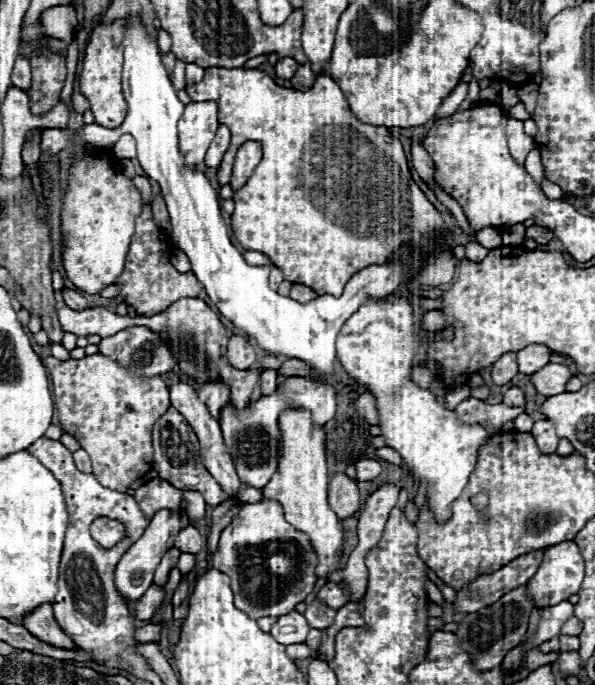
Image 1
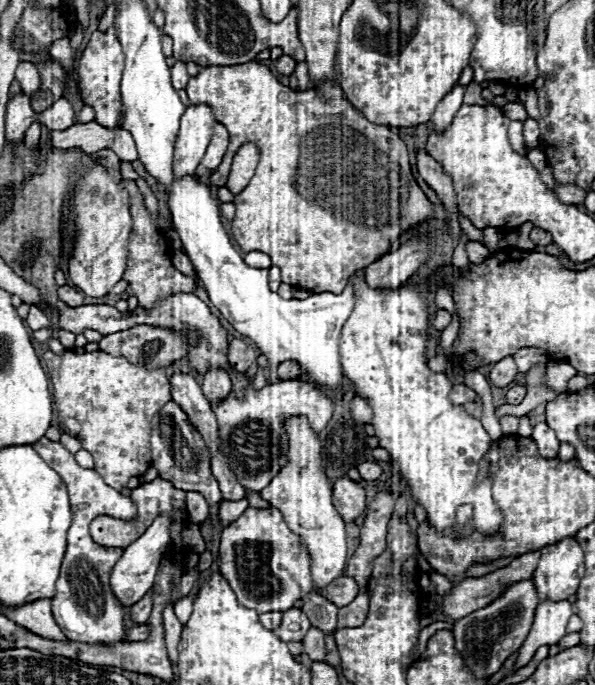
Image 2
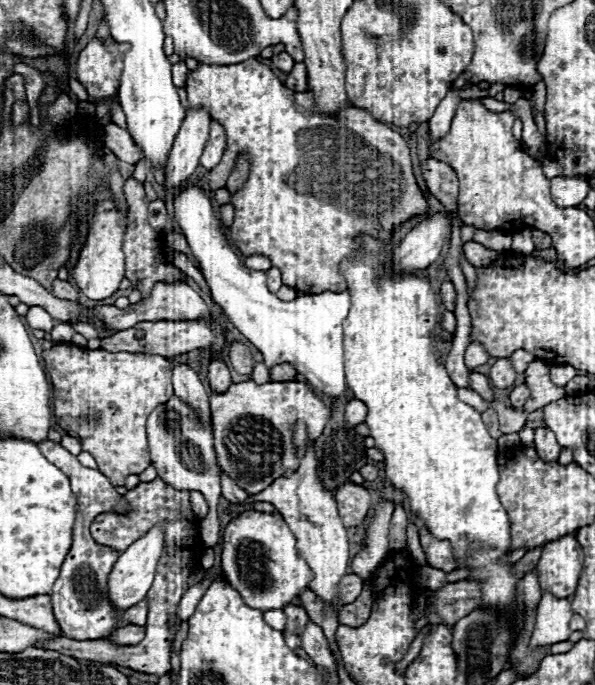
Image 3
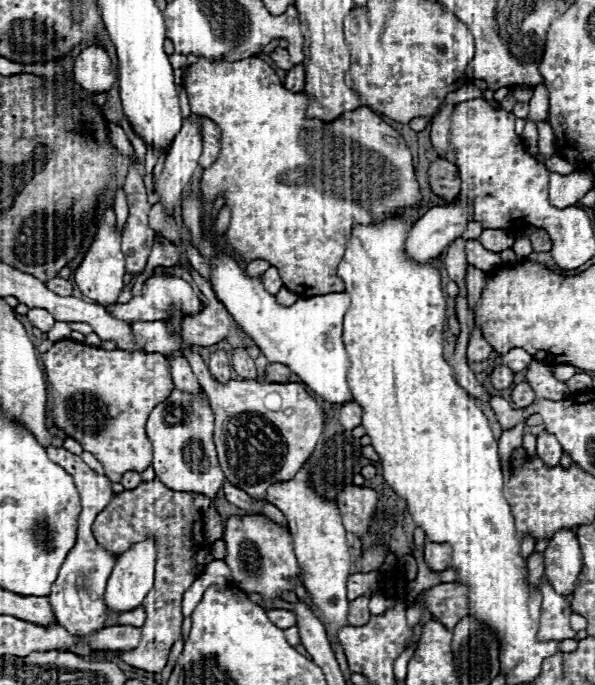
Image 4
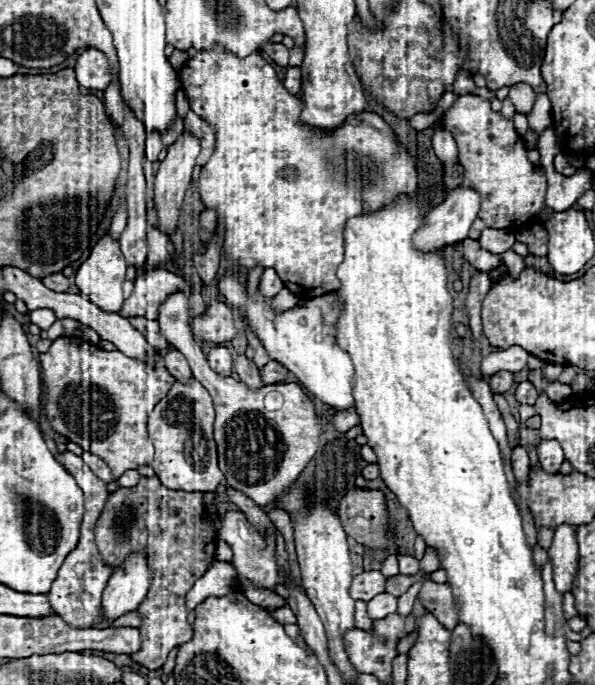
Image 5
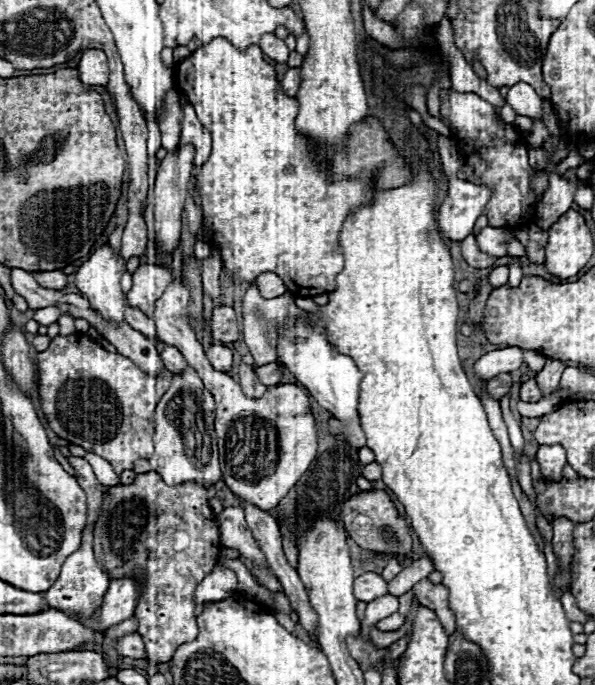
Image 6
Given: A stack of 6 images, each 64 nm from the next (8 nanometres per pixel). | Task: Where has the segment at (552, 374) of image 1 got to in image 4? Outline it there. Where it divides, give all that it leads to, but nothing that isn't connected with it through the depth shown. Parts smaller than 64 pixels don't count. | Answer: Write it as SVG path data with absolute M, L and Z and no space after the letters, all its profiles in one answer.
M557 365L556 368L554 368L554 378L556 380L560 380L560 382L568 382L574 374L576 374L576 368L574 366L570 365Z

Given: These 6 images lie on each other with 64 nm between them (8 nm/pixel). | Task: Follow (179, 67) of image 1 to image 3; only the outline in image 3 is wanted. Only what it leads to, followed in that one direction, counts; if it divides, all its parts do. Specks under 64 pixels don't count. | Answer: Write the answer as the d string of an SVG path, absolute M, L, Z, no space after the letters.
M184 62L174 64L174 66L172 66L172 74L174 74L174 84L176 84L178 88L182 88L182 86L184 86L184 82L186 82L186 76L188 76L186 64L184 64Z

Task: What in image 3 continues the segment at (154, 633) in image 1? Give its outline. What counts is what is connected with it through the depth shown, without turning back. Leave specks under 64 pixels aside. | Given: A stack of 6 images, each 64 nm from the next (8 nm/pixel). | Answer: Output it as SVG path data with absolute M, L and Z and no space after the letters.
M124 626L124 628L116 628L112 634L108 634L104 640L118 644L118 646L134 646L144 638L144 628L142 626Z

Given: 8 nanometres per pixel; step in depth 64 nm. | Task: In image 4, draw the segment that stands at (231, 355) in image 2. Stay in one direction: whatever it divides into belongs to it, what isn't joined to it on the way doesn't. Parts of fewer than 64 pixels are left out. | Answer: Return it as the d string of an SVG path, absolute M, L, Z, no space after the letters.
M236 348L236 350L234 350L232 366L234 366L236 374L238 374L238 376L242 376L244 380L258 380L254 360L246 354L246 350L244 350L244 348Z

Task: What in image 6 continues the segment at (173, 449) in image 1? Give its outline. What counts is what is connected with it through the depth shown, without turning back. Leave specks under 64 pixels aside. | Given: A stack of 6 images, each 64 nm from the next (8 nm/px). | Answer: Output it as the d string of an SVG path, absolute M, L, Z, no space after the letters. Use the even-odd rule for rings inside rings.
M188 366L184 372L172 376L168 392L156 406L154 412L154 454L150 458L152 470L156 470L166 484L200 482L210 486L222 478L218 466L218 446L214 434L214 408L216 402L212 394L204 388L198 372ZM198 440L198 444L196 444Z

